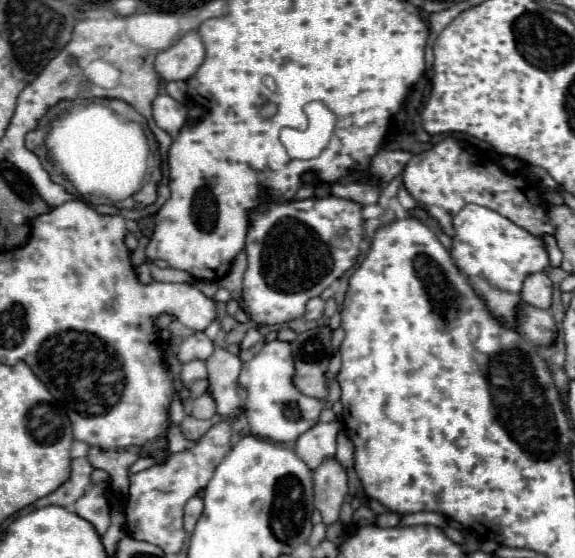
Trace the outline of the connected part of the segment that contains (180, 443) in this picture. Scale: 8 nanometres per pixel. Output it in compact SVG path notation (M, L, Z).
M174 418L174 424L172 424L170 432L168 432L168 450L170 452L182 452L182 450L186 450L190 446L194 446L194 442L184 438L184 434L182 434L180 426L176 424L176 418Z

